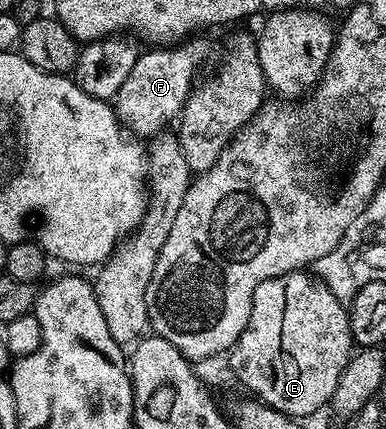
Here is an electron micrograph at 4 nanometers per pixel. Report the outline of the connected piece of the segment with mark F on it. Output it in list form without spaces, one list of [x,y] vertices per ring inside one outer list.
[[[186,40],[181,44],[162,44],[139,53],[128,80],[120,87],[120,92],[112,99],[118,120],[131,135],[155,135],[163,129],[165,122],[173,123],[182,113],[192,87],[195,85],[194,73],[202,62],[202,50],[193,46],[193,41]]]

